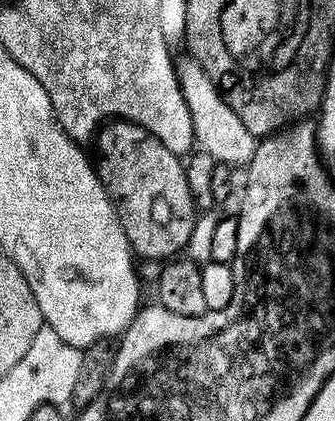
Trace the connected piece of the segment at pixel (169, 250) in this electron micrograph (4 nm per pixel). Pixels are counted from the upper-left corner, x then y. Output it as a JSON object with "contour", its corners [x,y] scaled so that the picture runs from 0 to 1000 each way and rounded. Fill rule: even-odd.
{"contour":[[[328,285],[290,311],[293,375],[287,401],[293,423],[316,444],[316,461],[340,482],[358,532],[388,572],[388,589],[415,615],[484,613],[507,618],[564,575],[585,534],[585,492],[573,456],[561,456],[561,428],[546,378],[516,366],[466,323],[454,323],[427,299],[373,285]]]}

